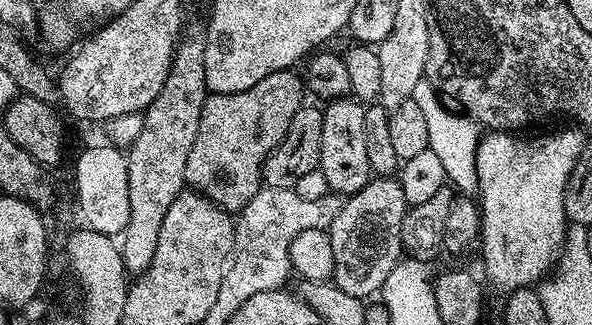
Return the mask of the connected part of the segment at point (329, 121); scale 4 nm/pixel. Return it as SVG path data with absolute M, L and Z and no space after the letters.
M352 96L330 101L323 109L323 143L321 164L323 175L327 175L330 190L337 195L358 193L371 180L367 163L367 131L365 130L366 106Z

